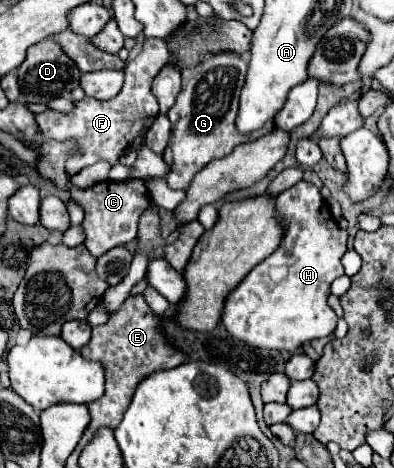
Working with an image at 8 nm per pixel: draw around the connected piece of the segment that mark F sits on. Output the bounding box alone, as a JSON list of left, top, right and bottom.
[23,38,169,176]

